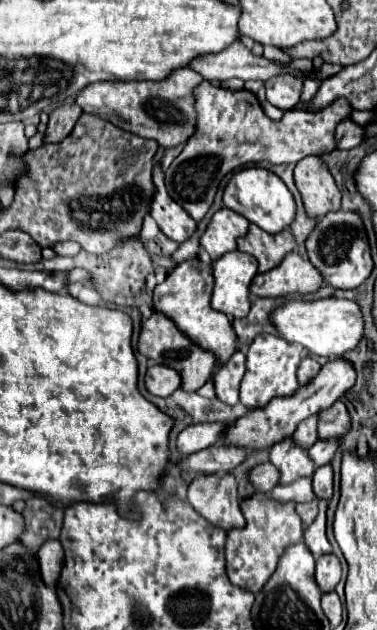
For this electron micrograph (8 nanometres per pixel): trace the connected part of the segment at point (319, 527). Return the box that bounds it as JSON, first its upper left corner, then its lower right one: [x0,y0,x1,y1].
[304,501,332,559]

